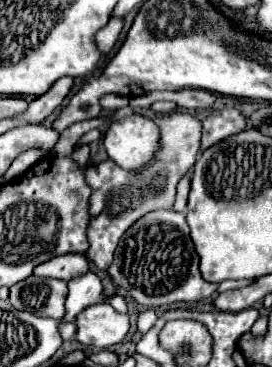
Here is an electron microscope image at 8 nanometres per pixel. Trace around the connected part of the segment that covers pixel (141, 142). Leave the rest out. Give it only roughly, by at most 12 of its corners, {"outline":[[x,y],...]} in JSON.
{"outline":[[147,116],[113,120],[103,134],[111,160],[141,168],[159,148]]}

